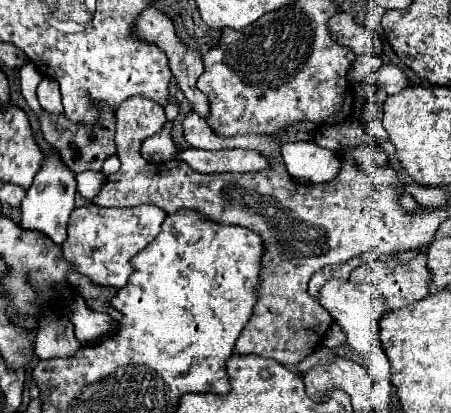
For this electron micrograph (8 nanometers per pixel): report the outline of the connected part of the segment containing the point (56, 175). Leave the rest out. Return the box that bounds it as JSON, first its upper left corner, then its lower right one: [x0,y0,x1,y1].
[20,149,76,245]

